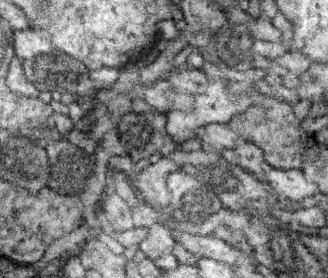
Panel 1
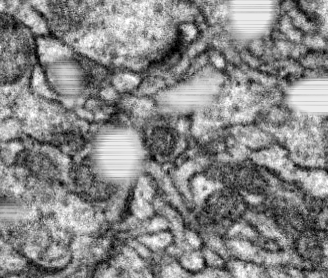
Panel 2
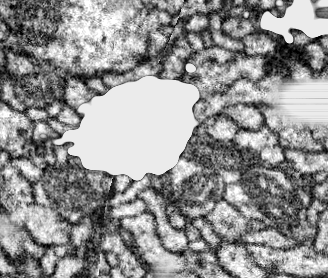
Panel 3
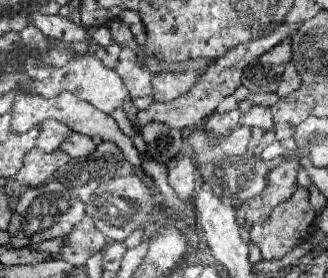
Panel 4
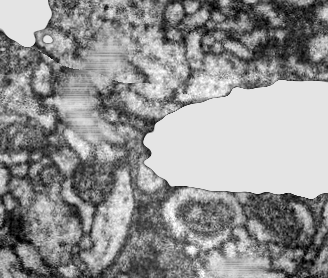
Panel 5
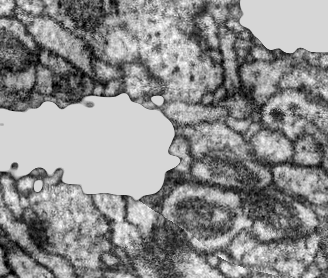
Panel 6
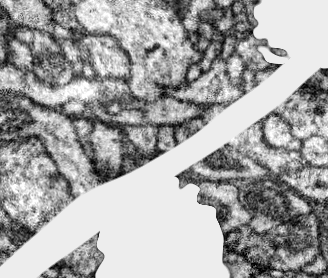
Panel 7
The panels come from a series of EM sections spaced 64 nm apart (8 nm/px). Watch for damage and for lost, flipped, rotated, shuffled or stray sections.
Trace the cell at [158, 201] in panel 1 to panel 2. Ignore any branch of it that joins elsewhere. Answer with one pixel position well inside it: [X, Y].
[181, 175]

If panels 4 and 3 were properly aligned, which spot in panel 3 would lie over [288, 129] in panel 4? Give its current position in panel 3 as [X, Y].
[10, 142]

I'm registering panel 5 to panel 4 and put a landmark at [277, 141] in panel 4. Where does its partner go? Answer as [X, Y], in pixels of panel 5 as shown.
[54, 144]

